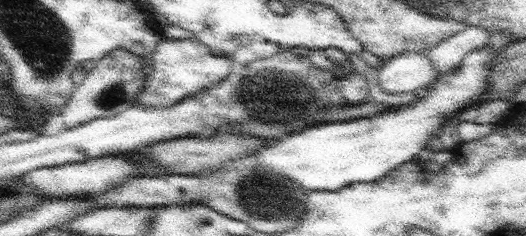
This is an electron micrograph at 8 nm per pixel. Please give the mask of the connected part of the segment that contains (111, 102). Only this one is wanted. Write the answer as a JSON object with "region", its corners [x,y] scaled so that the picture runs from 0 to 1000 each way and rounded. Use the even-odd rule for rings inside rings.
{"region":[[[221,203],[184,258],[181,288],[163,309],[156,352],[144,360],[131,436],[118,466],[118,500],[124,500],[125,542],[146,542],[177,500],[203,500],[219,492],[255,449],[276,373],[272,309],[272,254],[264,233],[253,229],[236,203]]]}

